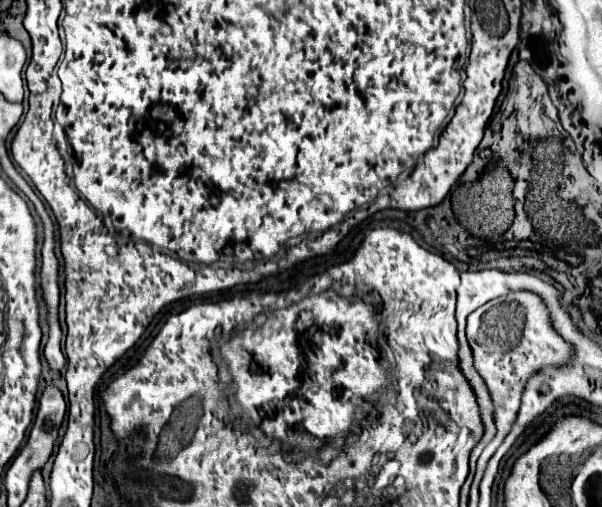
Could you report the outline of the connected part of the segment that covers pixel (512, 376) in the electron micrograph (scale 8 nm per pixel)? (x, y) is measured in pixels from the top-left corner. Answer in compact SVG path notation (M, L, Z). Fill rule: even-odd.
M509 292L503 298L491 300L473 310L467 318L467 342L473 352L473 366L485 380L493 400L493 418L497 432L505 436L515 422L521 390L527 378L551 364L559 364L569 358L569 344L553 330L543 300L531 292Z

